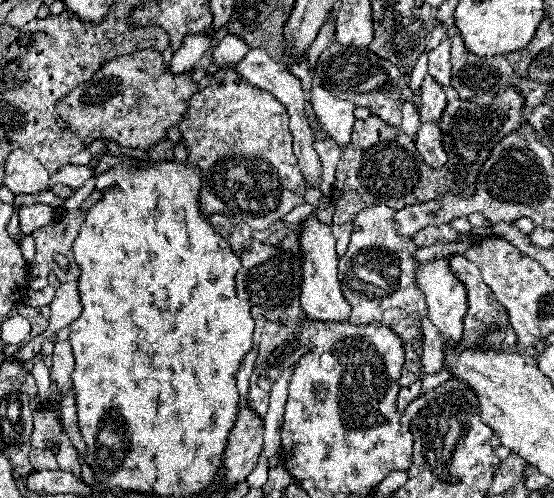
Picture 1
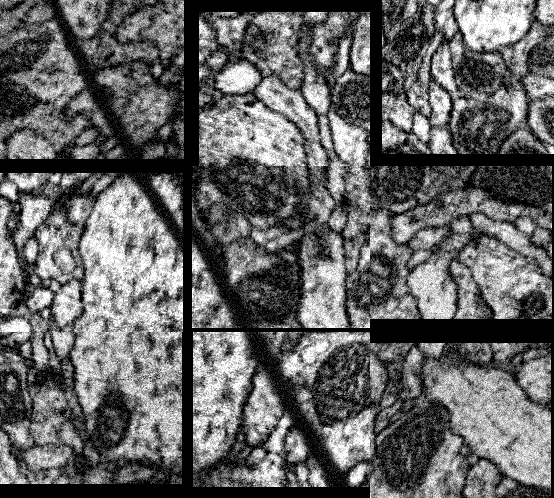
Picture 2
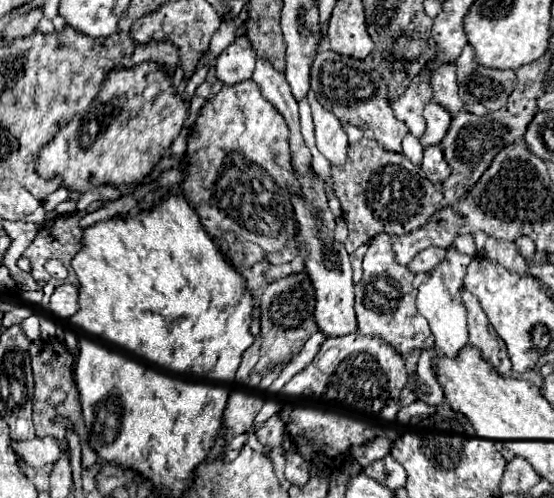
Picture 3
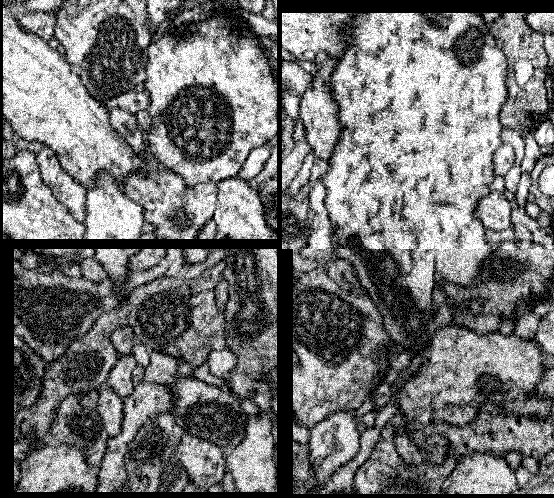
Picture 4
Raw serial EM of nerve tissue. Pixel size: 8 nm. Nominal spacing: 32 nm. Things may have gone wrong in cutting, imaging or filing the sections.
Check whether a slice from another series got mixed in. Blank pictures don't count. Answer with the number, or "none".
none

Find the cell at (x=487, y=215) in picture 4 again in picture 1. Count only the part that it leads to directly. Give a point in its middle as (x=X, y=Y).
(x=65, y=308)

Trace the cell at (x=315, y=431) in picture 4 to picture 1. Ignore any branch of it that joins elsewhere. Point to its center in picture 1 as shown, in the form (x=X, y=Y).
(x=231, y=50)

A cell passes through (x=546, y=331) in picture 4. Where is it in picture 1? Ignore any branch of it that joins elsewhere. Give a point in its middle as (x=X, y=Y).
(x=25, y=176)

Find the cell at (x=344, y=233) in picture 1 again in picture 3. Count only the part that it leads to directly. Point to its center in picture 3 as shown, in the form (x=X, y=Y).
(x=357, y=258)

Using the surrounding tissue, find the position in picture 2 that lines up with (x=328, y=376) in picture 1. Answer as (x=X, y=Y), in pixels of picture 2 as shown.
(x=309, y=370)

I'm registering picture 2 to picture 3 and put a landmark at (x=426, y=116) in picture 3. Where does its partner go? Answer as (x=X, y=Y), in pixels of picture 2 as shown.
(x=432, y=102)

